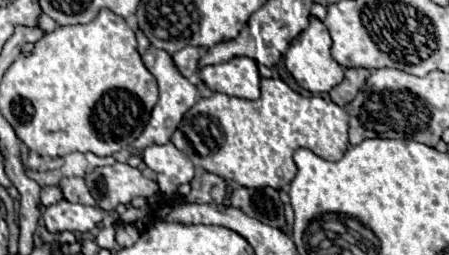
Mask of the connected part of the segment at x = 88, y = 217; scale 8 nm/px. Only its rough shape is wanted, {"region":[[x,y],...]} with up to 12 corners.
{"region":[[60,200],[44,210],[50,232],[96,232],[98,206]]}

